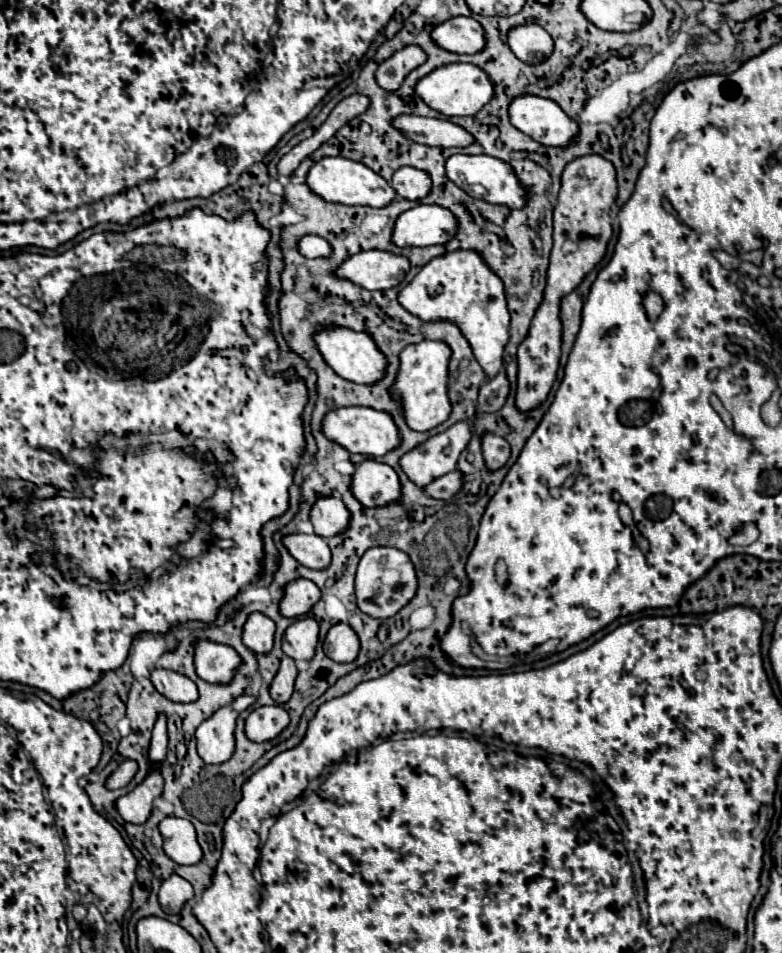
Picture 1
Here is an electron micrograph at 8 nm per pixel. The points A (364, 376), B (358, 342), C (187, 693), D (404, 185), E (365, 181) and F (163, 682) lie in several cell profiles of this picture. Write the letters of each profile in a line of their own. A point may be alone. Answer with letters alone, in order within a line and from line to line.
A B
C F
D
E

